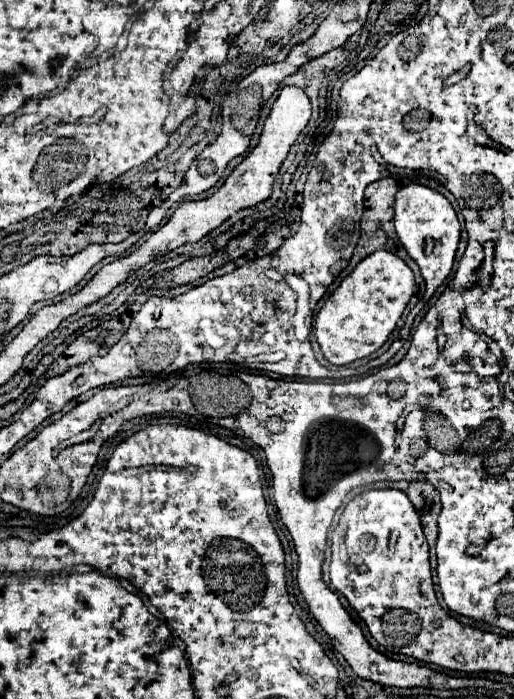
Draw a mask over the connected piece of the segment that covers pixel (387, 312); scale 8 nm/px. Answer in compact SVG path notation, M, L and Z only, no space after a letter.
M376 250L358 262L316 314L314 332L324 358L334 366L344 366L374 354L396 328L398 318L412 298L412 284L414 278L408 264L386 250Z

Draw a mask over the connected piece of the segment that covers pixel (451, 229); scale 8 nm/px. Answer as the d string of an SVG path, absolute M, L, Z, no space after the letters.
M408 184L402 186L396 194L394 202L394 224L396 234L404 248L408 250L410 258L420 266L420 272L426 280L426 300L436 292L436 288L448 278L455 261L458 242L460 242L460 222L452 208L452 204L438 192L430 190L422 184Z

